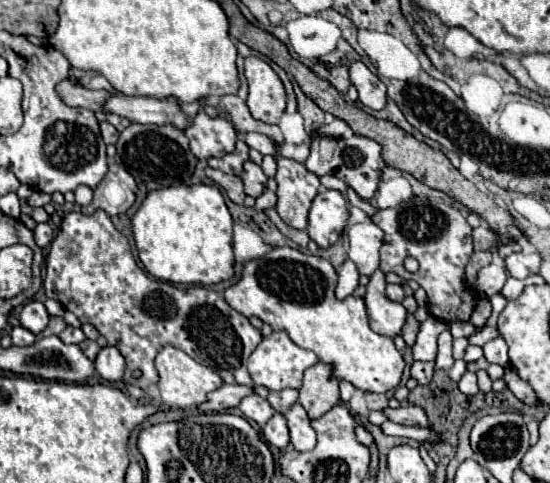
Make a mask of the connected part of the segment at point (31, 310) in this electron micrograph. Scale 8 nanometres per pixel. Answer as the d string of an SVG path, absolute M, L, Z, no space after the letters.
M28 301L20 311L20 325L26 327L28 331L32 331L34 335L38 335L46 329L48 319L50 319L50 315L48 315L44 303L40 303L40 301Z

